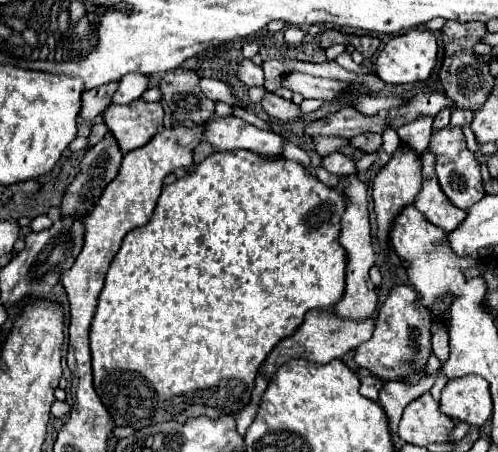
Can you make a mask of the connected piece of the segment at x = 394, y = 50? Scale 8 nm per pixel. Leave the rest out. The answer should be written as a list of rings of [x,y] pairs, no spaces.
[[[407,31],[403,35],[391,37],[389,43],[379,53],[379,59],[375,61],[375,75],[389,83],[389,85],[403,85],[403,83],[417,83],[425,81],[431,75],[431,69],[435,67],[437,59],[437,39],[431,31]]]

